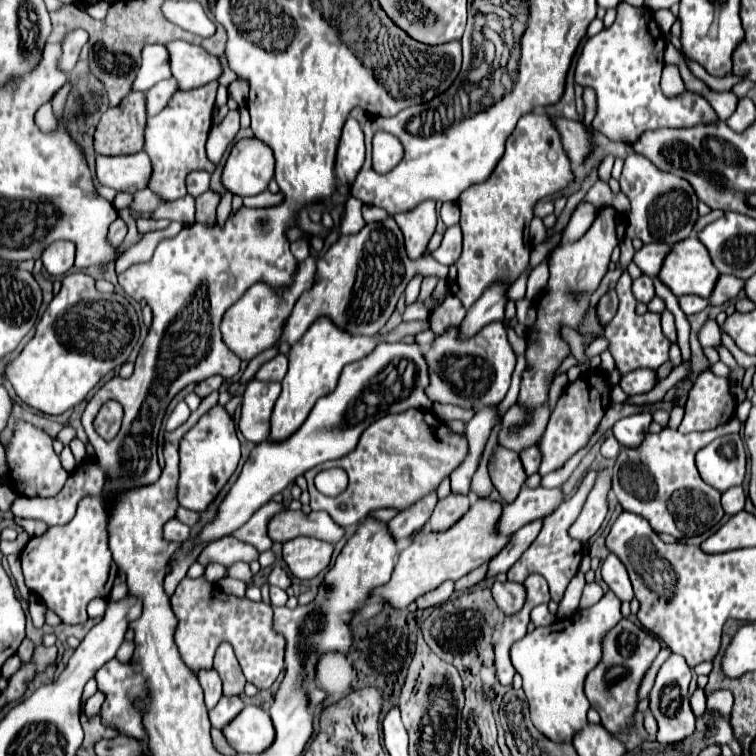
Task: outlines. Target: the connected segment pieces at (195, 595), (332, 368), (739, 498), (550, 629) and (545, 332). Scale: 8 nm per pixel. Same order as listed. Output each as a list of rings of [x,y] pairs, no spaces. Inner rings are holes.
[[[185,576],[171,596],[171,606],[179,618],[175,642],[179,646],[181,658],[191,670],[197,672],[201,668],[211,668],[213,654],[225,640],[233,646],[247,682],[253,682],[259,690],[271,688],[283,670],[285,638],[273,632],[273,610],[267,604],[227,596],[215,584],[207,582],[205,576],[197,580]]]
[[[325,316],[321,320],[315,320],[309,326],[309,332],[305,332],[305,336],[301,336],[301,340],[289,350],[289,370],[283,378],[283,392],[273,408],[269,438],[285,440],[287,436],[291,436],[305,422],[305,416],[309,416],[309,408],[313,408],[317,398],[333,392],[345,364],[361,360],[361,356],[369,356],[369,352],[373,352],[373,348],[377,348],[377,344],[381,342],[401,342],[405,336],[423,330],[427,330],[427,320],[403,322],[383,336],[349,336],[349,332],[341,332],[341,328],[337,328],[331,320],[325,320]]]
[[[741,486],[737,488],[729,488],[721,494],[721,504],[723,504],[723,510],[725,514],[733,516],[735,512],[741,512],[743,506],[745,506],[745,492]]]
[[[607,590],[595,606],[577,610],[573,616],[553,622],[551,626],[535,628],[511,646],[511,664],[523,678],[523,692],[529,702],[531,722],[549,740],[571,742],[587,724],[589,700],[583,692],[583,682],[587,672],[601,660],[601,640],[605,632],[623,618],[619,606],[619,598]]]
[[[603,208],[603,210],[599,210],[595,222],[591,224],[591,228],[585,232],[585,236],[581,240],[577,240],[569,246],[561,246],[551,254],[551,260],[549,260],[551,278],[549,278],[549,284],[547,284],[545,292],[537,300],[537,322],[527,334],[527,338],[533,340],[535,344],[527,350],[525,358],[527,358],[527,364],[535,368],[537,374],[531,380],[527,380],[525,384],[521,384],[519,402],[541,404],[541,402],[547,400],[545,396],[549,392],[553,372],[563,362],[563,358],[567,358],[571,354],[567,342],[559,336],[559,328],[563,324],[573,326],[581,334],[589,334],[589,332],[591,334],[601,334],[603,332],[603,328],[597,322],[595,310],[587,310],[587,304],[589,304],[589,296],[597,290],[601,278],[607,272],[607,264],[611,260],[613,248],[625,236],[625,226],[627,226],[627,218],[623,214],[615,212],[613,208]],[[569,290],[573,290],[577,294],[577,300],[567,300],[565,294]]]

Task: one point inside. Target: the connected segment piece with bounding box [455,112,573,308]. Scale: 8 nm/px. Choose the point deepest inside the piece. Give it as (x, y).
(495, 215)

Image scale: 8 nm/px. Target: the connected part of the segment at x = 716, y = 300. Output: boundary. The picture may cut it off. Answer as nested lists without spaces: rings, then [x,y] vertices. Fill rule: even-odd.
[[[719,276],[717,284],[713,288],[713,296],[711,296],[711,304],[713,306],[721,306],[725,300],[737,298],[743,290],[745,282],[735,278],[735,276]]]

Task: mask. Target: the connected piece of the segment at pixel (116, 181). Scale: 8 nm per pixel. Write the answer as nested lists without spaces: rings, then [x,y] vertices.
[[[145,152],[129,156],[97,156],[95,158],[97,182],[117,192],[135,192],[147,188],[151,174],[149,156]]]

